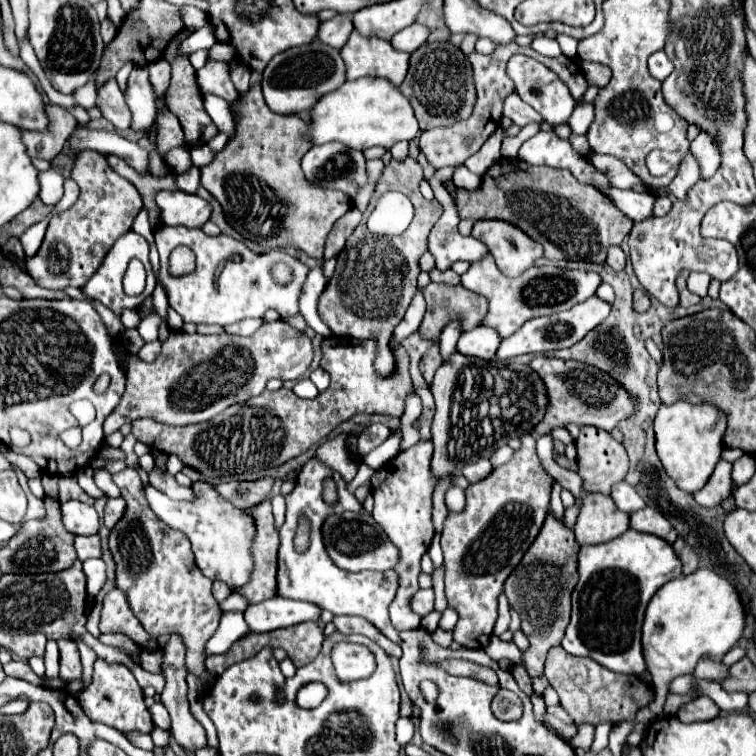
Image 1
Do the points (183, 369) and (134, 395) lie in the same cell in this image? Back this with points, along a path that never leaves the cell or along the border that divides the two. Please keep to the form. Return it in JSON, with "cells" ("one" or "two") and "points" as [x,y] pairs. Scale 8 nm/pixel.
{"cells":"one","points":[[159,384]]}

